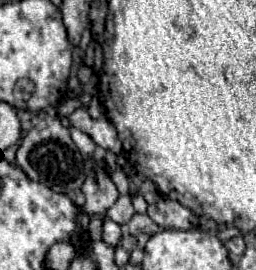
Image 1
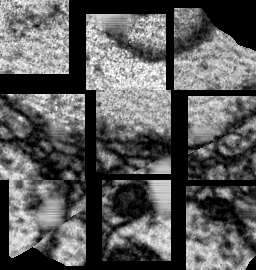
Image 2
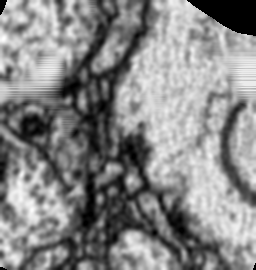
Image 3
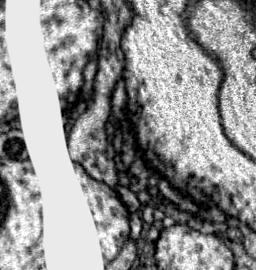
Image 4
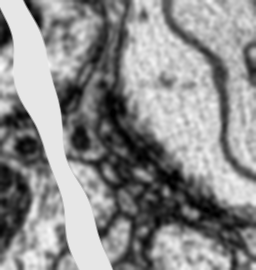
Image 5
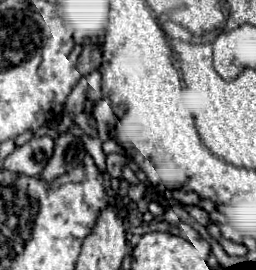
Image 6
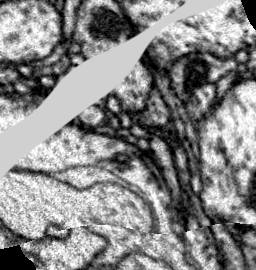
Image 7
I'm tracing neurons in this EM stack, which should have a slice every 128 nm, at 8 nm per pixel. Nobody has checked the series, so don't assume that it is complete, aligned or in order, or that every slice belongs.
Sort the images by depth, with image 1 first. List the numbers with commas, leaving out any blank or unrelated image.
1, 2, 3, 4, 5, 6, 7

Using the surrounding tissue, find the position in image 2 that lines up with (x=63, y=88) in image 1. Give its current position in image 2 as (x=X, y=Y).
(x=46, y=176)

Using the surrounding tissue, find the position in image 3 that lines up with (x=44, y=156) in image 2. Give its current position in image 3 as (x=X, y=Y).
(x=92, y=71)

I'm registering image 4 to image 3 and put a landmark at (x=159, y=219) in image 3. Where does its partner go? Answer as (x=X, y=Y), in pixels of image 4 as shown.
(x=194, y=210)

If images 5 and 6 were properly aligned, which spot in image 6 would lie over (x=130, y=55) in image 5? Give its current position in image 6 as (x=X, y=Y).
(x=110, y=47)

